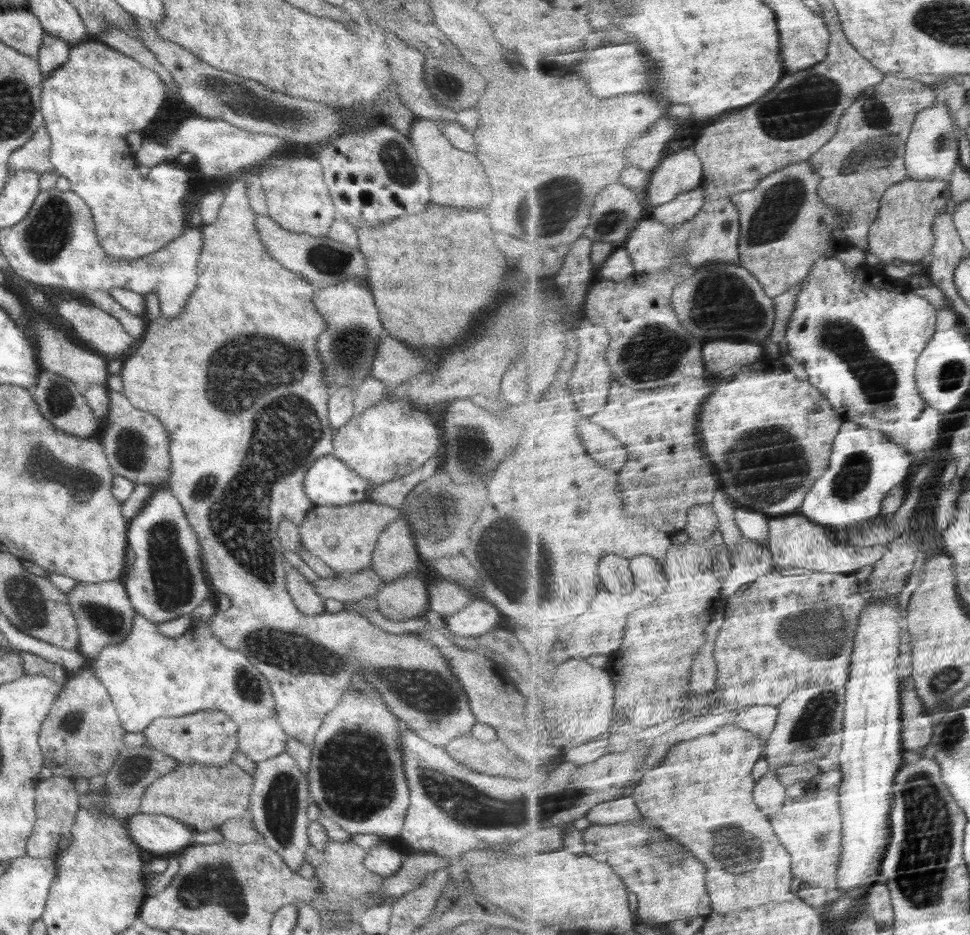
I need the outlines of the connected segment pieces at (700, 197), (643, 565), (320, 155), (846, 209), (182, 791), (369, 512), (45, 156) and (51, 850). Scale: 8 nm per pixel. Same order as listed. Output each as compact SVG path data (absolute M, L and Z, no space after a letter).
M701 185L692 192L680 195L677 200L660 206L651 217L661 220L669 228L676 228L698 215L707 202L705 188Z
M644 554L631 559L632 571L637 588L650 594L664 594L670 586L670 579L658 559Z
M390 126L317 142L310 156L322 165L323 179L337 212L357 230L364 225L377 227L399 216L420 214L430 202L431 178L419 165L413 142Z
M885 76L884 83L865 91L853 107L849 108L840 124L840 132L825 147L811 156L810 161L814 170L823 178L820 197L849 220L844 234L854 246L864 250L869 248L871 228L880 214L886 191L895 184L909 179L905 163L907 144L917 122L917 116L938 104L938 95L942 95L940 90L914 79L906 79L905 76Z
M234 761L224 766L182 764L159 776L142 795L139 812L162 814L184 823L192 831L218 829L228 820L242 817L249 808L253 778Z
M371 501L345 504L343 507L314 504L298 528L304 548L328 564L336 575L343 576L346 573L356 573L371 567L378 535L388 523L402 516L402 509Z
M42 124L24 146L12 152L7 164L8 173L19 170L33 170L40 174L55 172L53 164L49 161L50 147L50 134L46 131L46 125Z
M54 776L40 780L35 788L35 822L28 837L26 852L32 858L58 858L71 841L72 827L79 811L78 795L74 780L66 776Z

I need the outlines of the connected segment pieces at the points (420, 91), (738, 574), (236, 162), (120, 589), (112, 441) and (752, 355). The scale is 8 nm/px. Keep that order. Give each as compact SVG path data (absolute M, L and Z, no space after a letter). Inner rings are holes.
M370 20L370 22L384 35L390 52L388 65L390 65L391 77L394 83L398 84L398 95L400 95L400 99L404 101L404 105L418 118L436 122L456 121L457 113L448 107L440 106L440 104L434 100L434 96L432 96L432 92L428 90L426 83L424 83L424 68L422 68L422 65L424 65L425 56L415 48L402 42L395 34L384 32L385 28L381 28L375 20Z
M743 535L738 546L731 550L733 568L724 581L724 607L742 587L756 582L768 571L775 568L773 553L767 543L748 539Z
M204 117L190 118L180 122L180 126L162 142L152 138L142 138L142 146L135 155L138 165L154 166L161 164L164 160L176 158L182 152L190 152L198 164L200 174L204 176L230 176L238 170L245 170L249 167L263 164L265 160L278 156L284 146L290 142L280 140L268 134L252 134L242 128L236 128L228 122L205 119Z
M120 582L78 583L67 592L67 597L77 621L79 643L76 649L86 658L97 658L105 646L120 644L130 634L135 611L126 589Z
M109 390L109 411L106 428L102 430L102 446L114 475L134 483L160 486L170 480L170 439L157 416L136 408L123 392Z
M716 340L710 342L703 350L707 372L731 378L740 366L756 365L765 357L764 345L757 342L736 342L733 340Z

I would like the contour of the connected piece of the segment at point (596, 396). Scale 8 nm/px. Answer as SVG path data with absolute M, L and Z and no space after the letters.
M588 316L582 319L578 326L574 328L576 336L579 338L580 354L576 361L574 376L570 379L570 388L574 392L574 400L578 400L578 408L584 416L594 416L598 412L602 412L608 404L608 396L611 393L611 387L614 380L612 372L613 367L609 362L609 349L613 342L613 337L610 334L607 326L594 324Z

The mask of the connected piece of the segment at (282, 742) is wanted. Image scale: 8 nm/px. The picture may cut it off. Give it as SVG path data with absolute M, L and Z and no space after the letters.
M273 718L245 722L238 729L238 748L248 758L259 763L285 752L287 734Z

